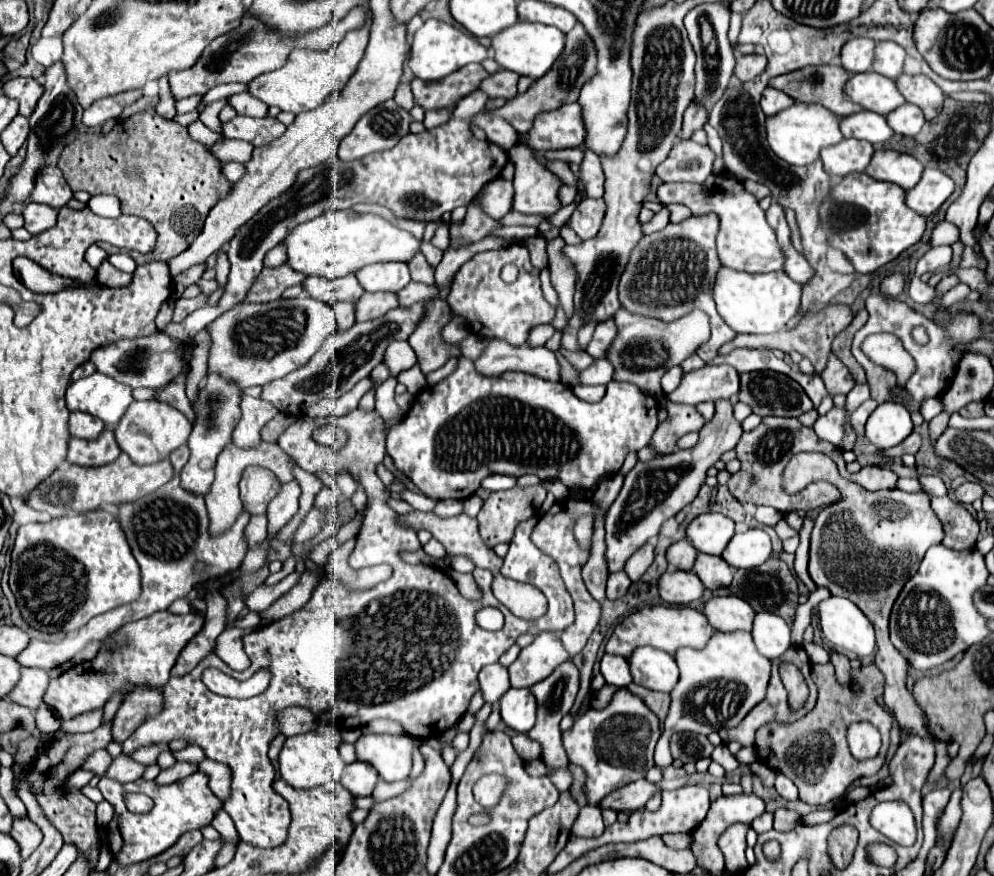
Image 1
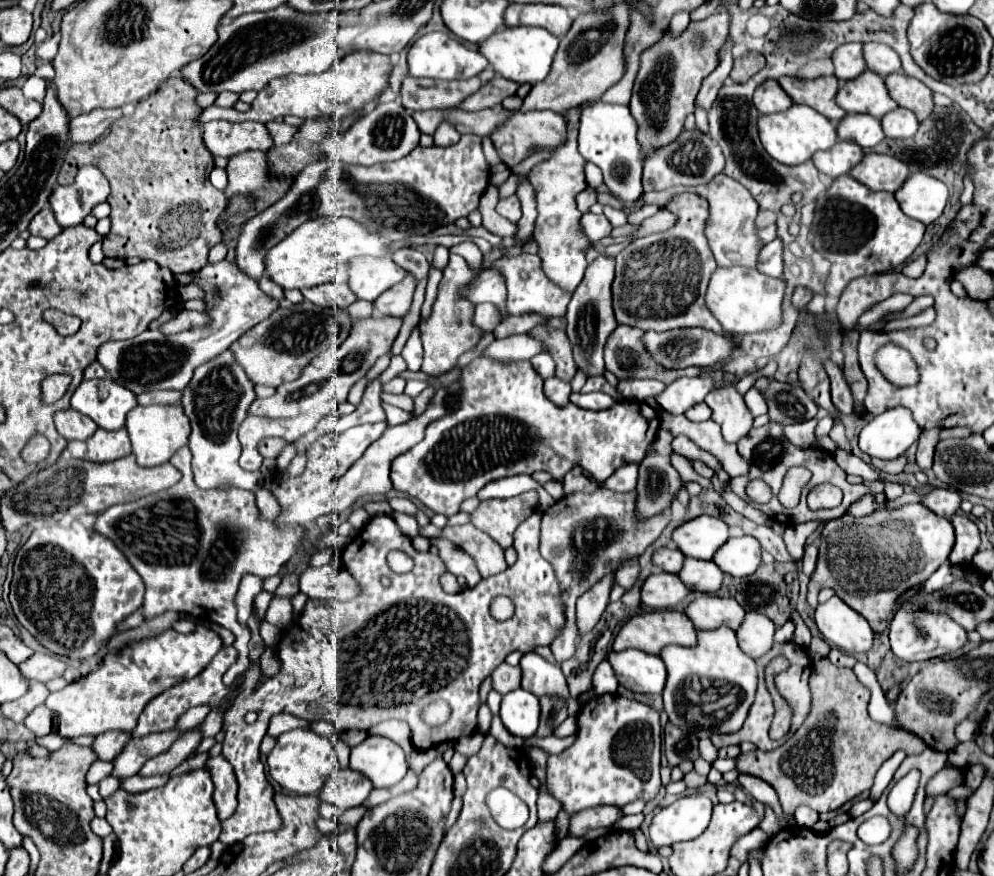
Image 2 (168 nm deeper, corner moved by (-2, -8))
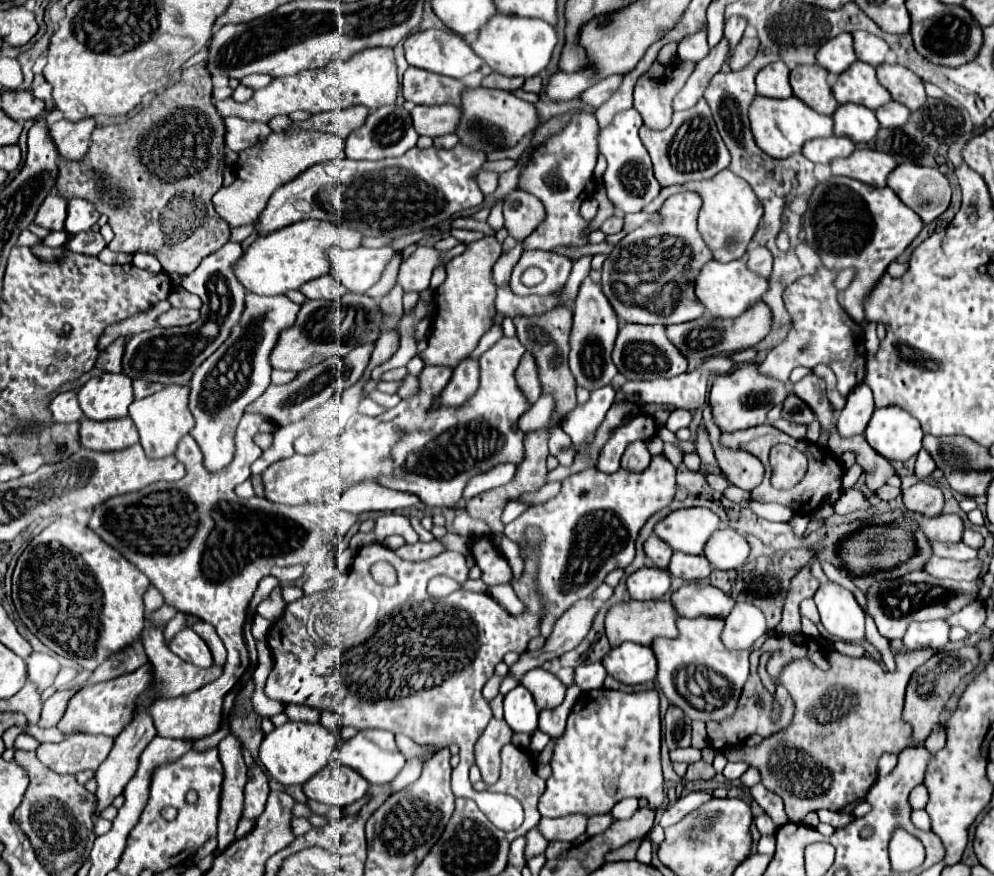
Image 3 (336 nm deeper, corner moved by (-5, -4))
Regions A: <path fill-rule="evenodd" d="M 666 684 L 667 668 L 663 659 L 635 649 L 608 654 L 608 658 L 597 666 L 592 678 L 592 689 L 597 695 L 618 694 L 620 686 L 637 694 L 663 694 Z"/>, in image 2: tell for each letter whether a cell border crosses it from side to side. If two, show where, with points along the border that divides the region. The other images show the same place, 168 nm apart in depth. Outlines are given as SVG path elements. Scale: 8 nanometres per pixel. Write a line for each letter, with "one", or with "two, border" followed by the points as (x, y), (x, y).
A: two, border (606, 659), (611, 665), (620, 685)

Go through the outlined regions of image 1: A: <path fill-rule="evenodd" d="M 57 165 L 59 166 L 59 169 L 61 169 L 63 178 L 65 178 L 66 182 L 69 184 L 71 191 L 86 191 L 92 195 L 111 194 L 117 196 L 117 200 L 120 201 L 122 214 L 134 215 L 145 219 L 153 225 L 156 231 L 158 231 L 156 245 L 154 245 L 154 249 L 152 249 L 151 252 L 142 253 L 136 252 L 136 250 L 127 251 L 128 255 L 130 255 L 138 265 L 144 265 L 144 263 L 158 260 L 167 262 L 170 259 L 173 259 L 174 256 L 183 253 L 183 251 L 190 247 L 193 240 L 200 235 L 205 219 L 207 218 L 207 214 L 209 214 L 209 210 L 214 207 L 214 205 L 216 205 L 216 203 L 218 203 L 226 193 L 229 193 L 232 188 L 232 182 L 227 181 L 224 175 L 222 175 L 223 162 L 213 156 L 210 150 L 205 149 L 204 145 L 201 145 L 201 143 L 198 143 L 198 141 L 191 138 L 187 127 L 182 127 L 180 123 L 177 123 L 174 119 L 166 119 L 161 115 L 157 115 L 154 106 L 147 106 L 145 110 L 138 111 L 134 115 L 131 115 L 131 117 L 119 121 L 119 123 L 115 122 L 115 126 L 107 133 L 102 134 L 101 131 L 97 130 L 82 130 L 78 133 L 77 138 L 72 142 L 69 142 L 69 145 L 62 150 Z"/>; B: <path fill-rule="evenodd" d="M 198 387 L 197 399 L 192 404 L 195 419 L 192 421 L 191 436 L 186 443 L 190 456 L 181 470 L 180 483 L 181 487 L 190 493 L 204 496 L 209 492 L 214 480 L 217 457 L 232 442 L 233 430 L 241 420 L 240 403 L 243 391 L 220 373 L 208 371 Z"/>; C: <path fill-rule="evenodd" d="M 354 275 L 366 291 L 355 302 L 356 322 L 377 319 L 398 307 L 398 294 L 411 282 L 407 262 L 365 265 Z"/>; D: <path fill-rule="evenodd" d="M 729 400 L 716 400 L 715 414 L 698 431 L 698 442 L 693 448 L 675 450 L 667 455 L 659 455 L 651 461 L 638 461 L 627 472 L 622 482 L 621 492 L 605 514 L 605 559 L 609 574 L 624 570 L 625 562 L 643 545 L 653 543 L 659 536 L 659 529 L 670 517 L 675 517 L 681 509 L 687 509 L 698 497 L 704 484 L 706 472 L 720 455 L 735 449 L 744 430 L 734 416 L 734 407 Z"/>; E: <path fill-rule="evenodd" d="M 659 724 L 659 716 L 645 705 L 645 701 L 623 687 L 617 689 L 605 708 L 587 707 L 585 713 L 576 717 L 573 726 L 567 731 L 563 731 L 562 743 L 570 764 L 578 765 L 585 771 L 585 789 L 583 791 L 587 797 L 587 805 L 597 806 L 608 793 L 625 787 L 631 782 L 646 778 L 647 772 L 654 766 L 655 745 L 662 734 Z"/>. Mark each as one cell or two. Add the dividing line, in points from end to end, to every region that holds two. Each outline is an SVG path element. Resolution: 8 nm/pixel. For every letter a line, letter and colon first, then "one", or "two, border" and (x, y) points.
A: one
B: one
C: two, border (366, 292), (389, 290), (397, 294)
D: one
E: one

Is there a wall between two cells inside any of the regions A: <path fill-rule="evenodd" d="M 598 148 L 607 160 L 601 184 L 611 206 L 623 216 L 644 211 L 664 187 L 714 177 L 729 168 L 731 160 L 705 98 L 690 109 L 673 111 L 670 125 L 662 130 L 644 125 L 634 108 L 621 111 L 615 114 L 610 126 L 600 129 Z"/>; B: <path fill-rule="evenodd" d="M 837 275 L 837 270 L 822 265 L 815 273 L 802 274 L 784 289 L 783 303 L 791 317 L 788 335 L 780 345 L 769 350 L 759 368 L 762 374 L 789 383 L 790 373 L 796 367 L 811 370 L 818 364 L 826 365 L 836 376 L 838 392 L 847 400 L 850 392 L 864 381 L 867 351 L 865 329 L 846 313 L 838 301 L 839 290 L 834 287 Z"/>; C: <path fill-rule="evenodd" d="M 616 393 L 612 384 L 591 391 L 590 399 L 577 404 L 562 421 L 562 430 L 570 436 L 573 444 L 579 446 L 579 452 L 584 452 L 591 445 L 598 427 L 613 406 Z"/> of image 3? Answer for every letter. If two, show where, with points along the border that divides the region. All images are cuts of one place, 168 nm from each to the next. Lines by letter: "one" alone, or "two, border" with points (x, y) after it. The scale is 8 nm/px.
A: two, border (642, 123), (638, 130), (638, 136), (649, 154), (652, 172), (662, 188)
B: one
C: one

